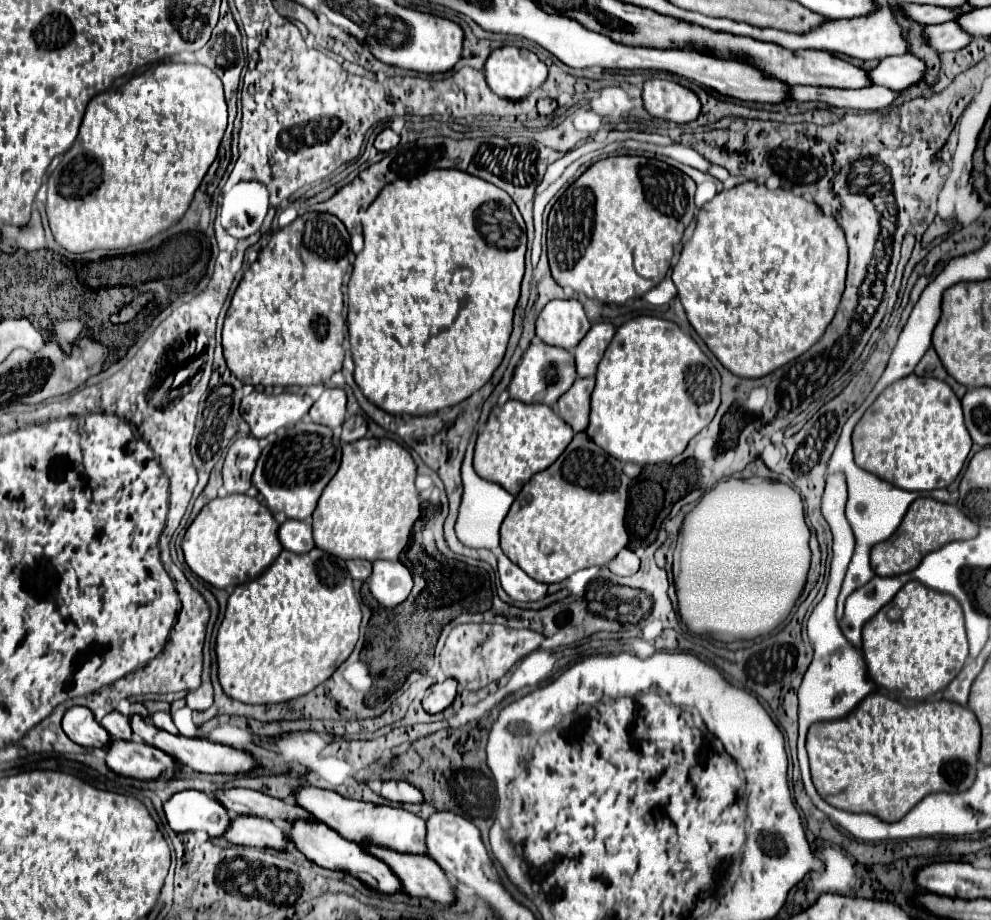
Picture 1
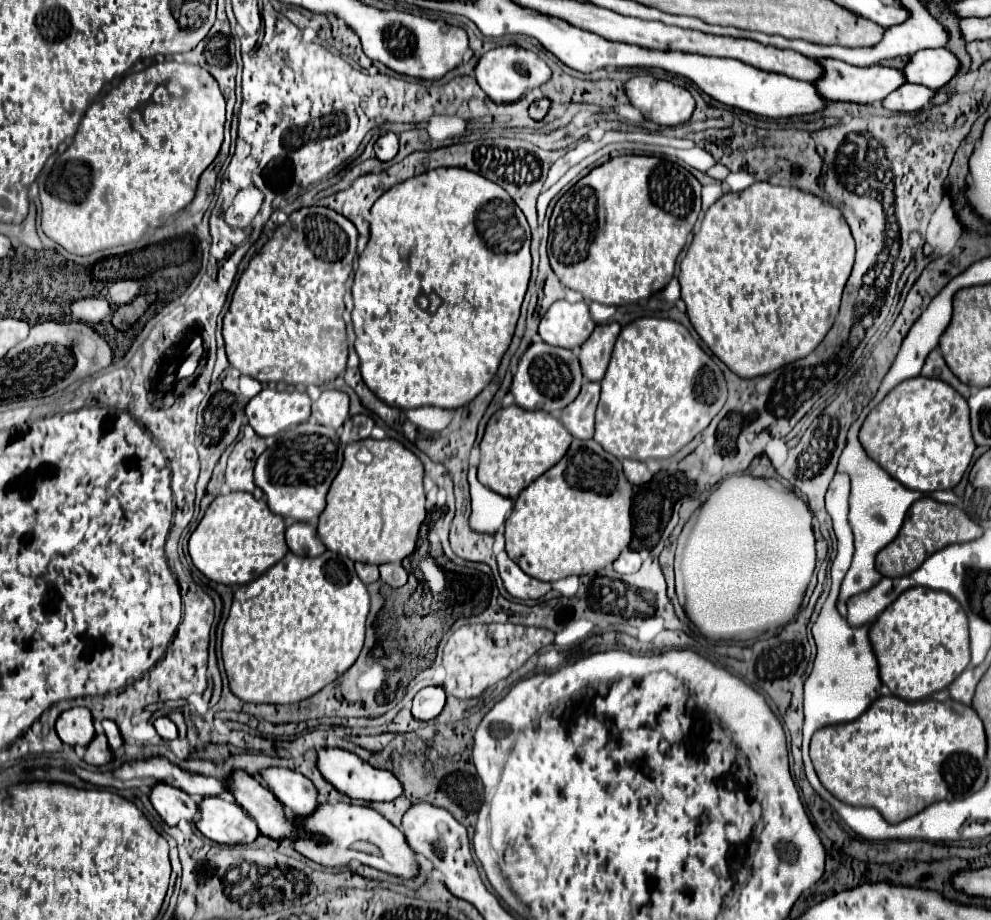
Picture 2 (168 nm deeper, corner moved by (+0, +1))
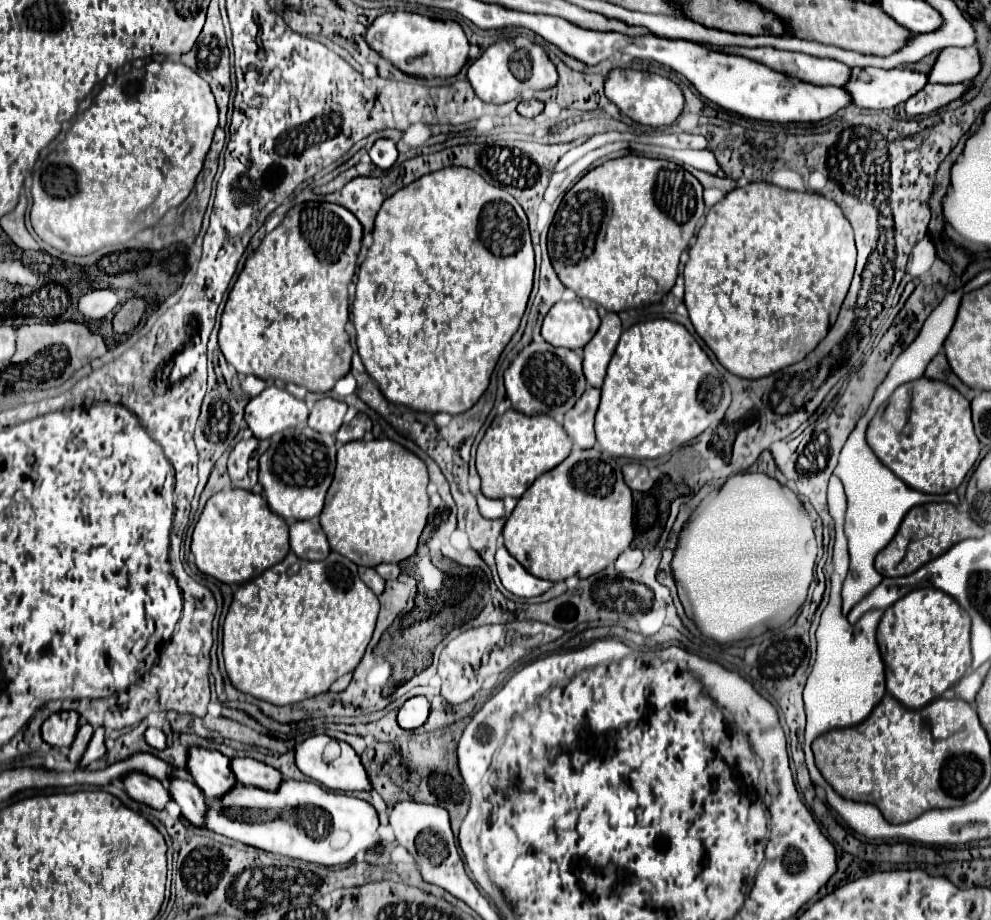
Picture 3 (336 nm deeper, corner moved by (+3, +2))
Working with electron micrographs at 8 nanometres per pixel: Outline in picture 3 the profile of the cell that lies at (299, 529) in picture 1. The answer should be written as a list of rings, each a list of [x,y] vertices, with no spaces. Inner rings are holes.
[[[301,520],[289,526],[291,550],[303,560],[323,560],[329,554],[325,532],[317,522]]]

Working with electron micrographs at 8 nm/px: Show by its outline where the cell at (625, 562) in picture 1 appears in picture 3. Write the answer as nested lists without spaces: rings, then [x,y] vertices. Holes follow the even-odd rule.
[[[627,548],[627,550],[621,552],[621,556],[615,560],[615,570],[617,570],[617,572],[631,572],[631,570],[639,568],[641,562],[643,562],[641,550]]]

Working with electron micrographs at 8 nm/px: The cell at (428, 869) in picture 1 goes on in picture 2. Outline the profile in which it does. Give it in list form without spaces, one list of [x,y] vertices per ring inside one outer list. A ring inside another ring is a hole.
[[[322,803],[316,807],[314,813],[306,815],[306,817],[298,817],[292,815],[296,819],[298,829],[302,829],[306,835],[312,837],[298,837],[298,839],[280,839],[282,845],[288,845],[292,849],[296,849],[300,855],[304,855],[306,859],[324,865],[324,867],[336,867],[336,865],[348,865],[350,861],[360,861],[364,865],[370,865],[374,869],[380,869],[384,873],[390,875],[400,875],[400,877],[414,877],[418,871],[418,863],[414,859],[414,851],[406,845],[406,839],[402,835],[400,829],[396,829],[390,821],[386,821],[378,811],[374,811],[372,807],[364,807],[364,805],[348,805],[348,803]],[[356,841],[366,841],[372,843],[374,847],[378,847],[380,855],[374,853],[366,853],[366,851],[356,851],[354,843]]]

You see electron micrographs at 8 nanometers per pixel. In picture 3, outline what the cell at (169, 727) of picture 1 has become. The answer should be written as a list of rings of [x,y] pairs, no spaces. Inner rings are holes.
[[[149,726],[149,728],[145,730],[145,740],[147,740],[153,748],[157,748],[157,750],[163,750],[163,748],[167,746],[167,736],[165,736],[165,732],[159,730],[159,728],[153,728],[153,726]]]

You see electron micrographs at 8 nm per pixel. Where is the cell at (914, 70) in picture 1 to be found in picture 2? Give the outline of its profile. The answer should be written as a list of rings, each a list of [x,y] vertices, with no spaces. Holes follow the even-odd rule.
[[[950,49],[918,51],[902,69],[910,83],[922,83],[930,89],[940,89],[958,73],[960,61]]]

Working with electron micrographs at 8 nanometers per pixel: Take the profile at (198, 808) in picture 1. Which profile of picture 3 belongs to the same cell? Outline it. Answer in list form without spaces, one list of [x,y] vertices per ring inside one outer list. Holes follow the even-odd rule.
[[[133,772],[133,774],[127,774],[123,778],[123,782],[125,782],[131,798],[135,798],[137,802],[143,802],[155,810],[163,810],[167,806],[167,802],[171,802],[171,794],[165,788],[165,784],[151,776]]]

